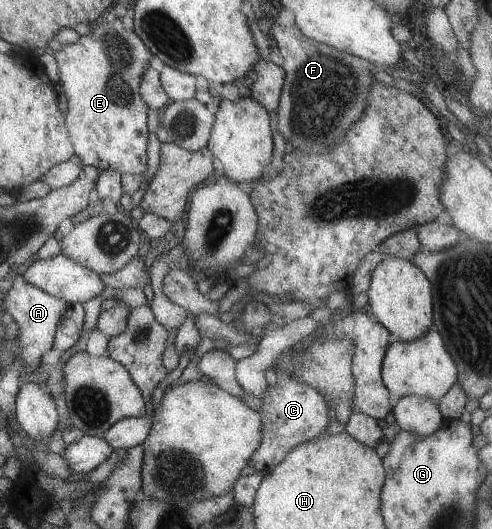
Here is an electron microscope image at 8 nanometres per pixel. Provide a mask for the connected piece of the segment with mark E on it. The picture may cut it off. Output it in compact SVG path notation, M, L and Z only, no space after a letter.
M117 17L108 22L103 22L89 31L89 34L80 35L77 41L73 44L64 44L59 51L52 52L58 64L60 82L58 88L65 92L68 100L68 114L66 115L66 125L69 129L70 141L74 148L74 154L80 158L83 165L91 165L98 168L100 172L105 169L113 169L119 171L121 174L133 173L140 174L147 170L147 145L149 138L149 130L147 129L147 113L149 112L149 105L143 100L140 93L140 82L145 70L149 66L149 59L152 52L145 46L145 43L137 36L137 33L132 30L131 25L123 22L123 19Z

